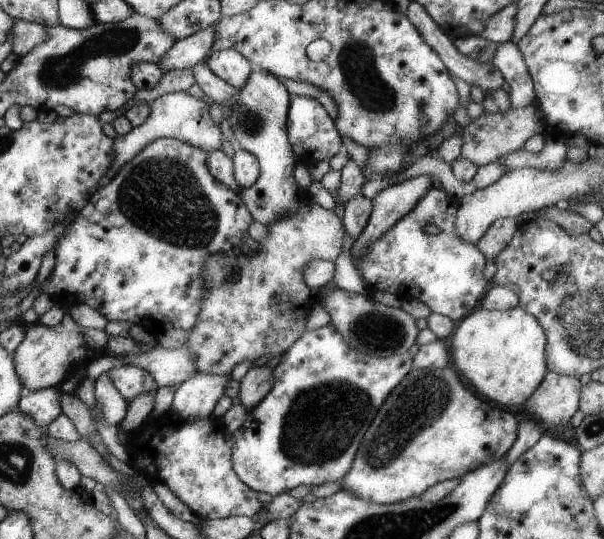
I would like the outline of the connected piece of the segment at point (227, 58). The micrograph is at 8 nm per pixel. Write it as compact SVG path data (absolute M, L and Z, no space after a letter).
M220 49L213 52L205 63L218 78L238 90L254 69L246 58L232 49Z

